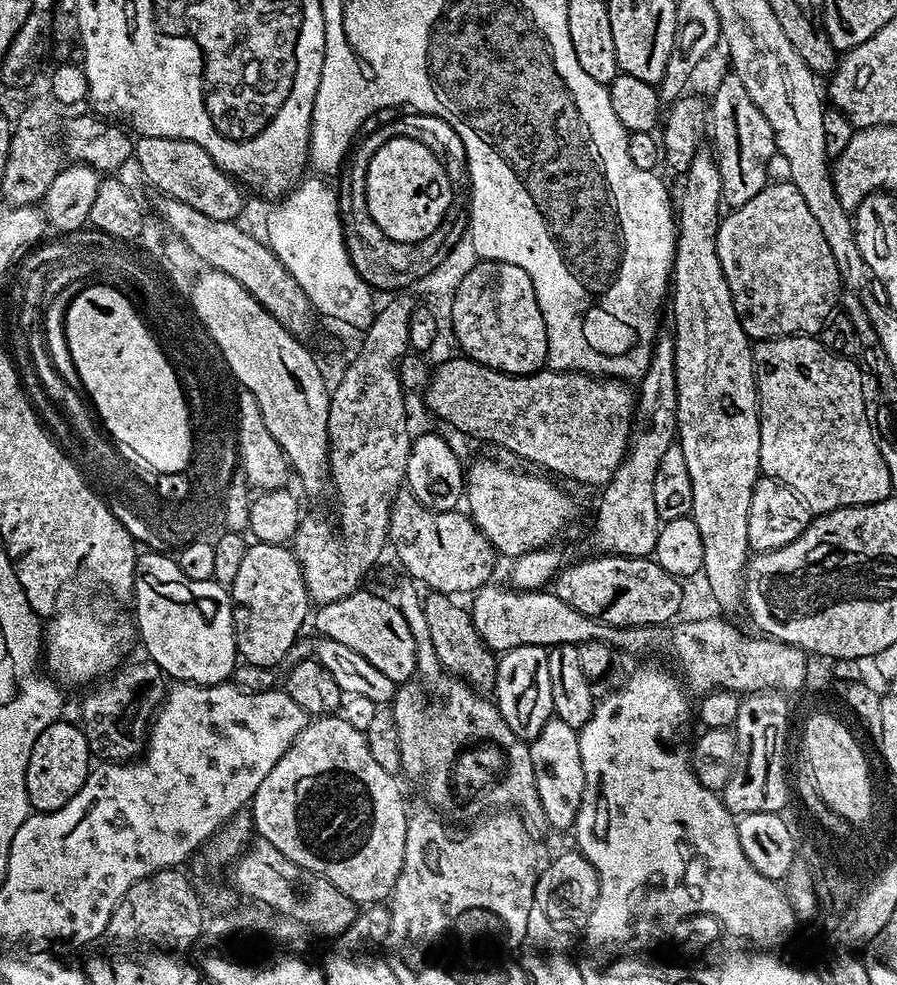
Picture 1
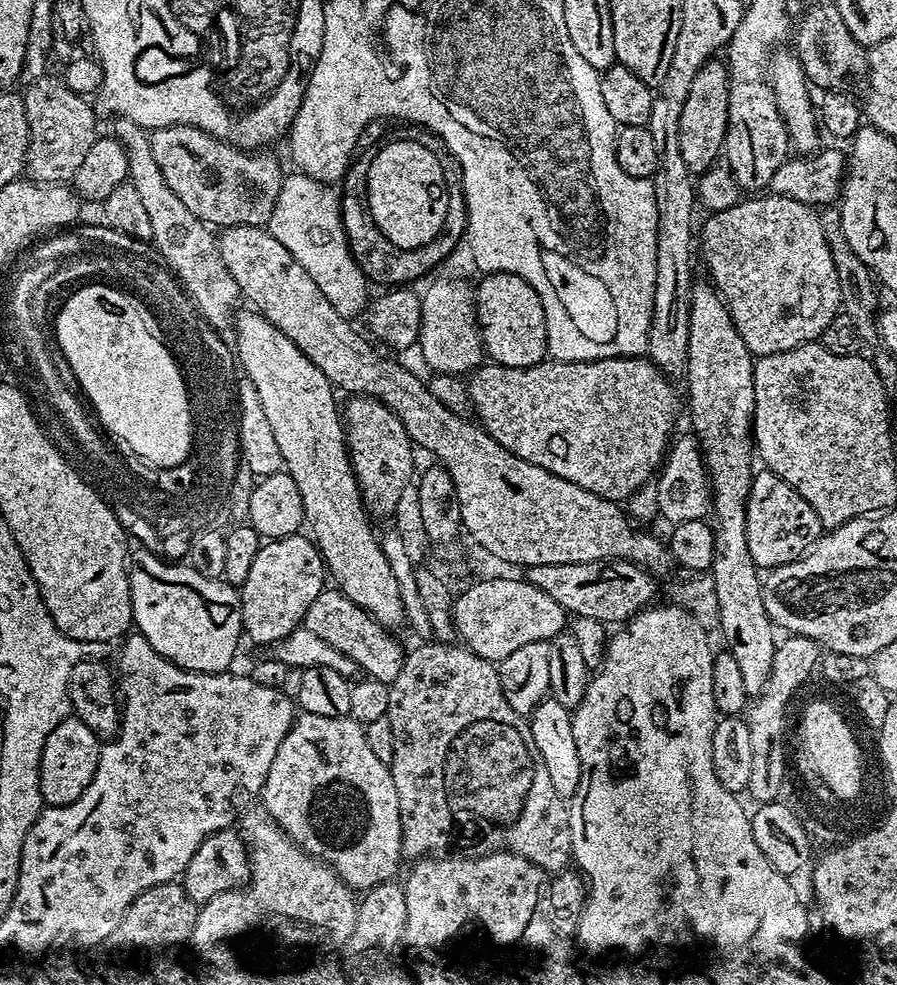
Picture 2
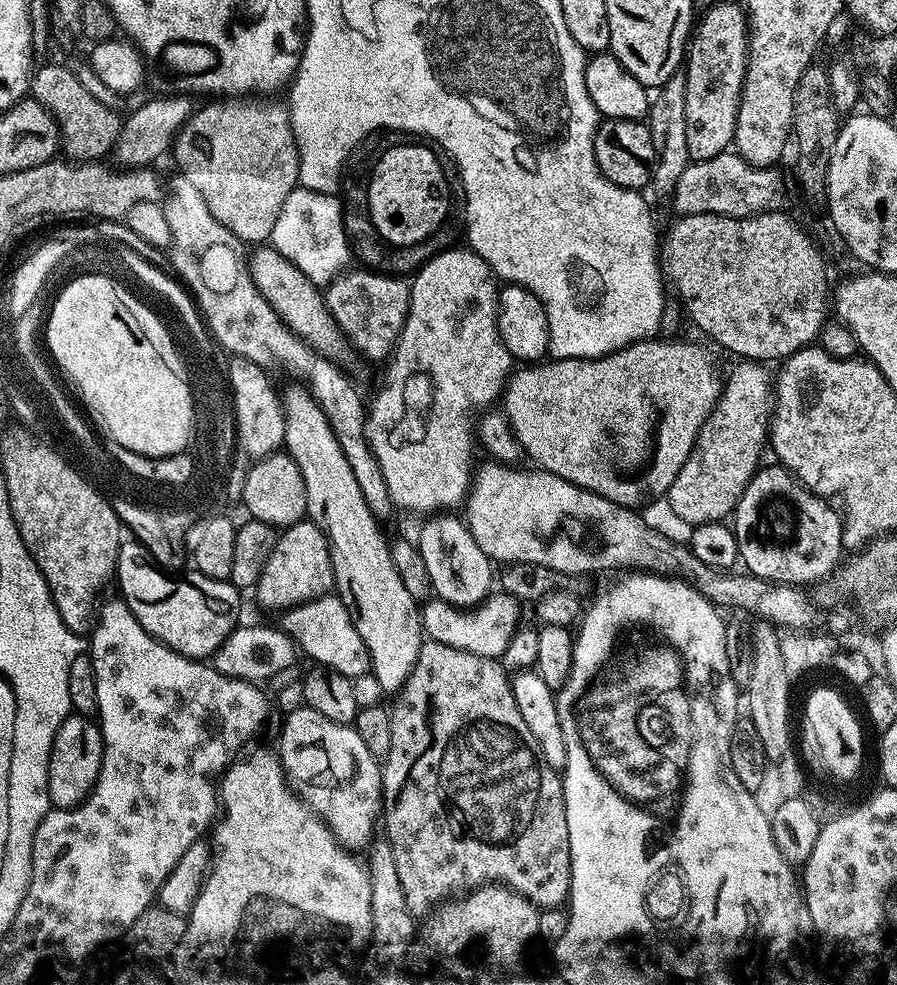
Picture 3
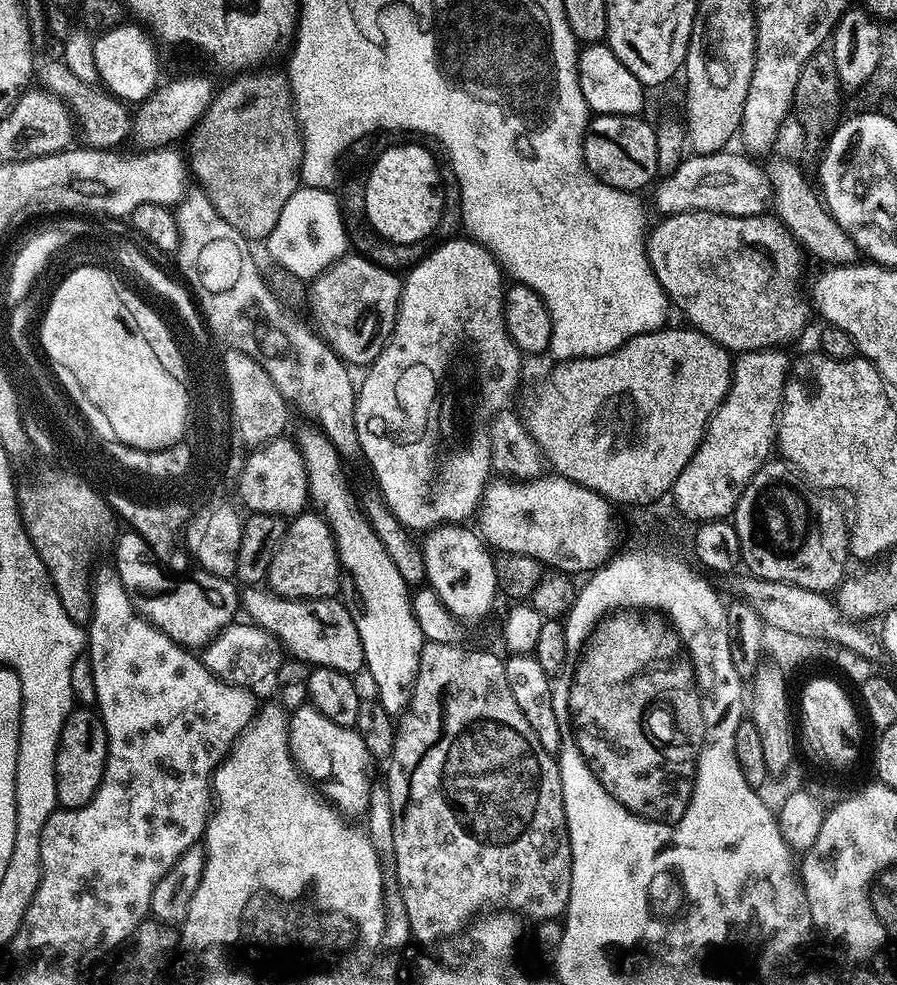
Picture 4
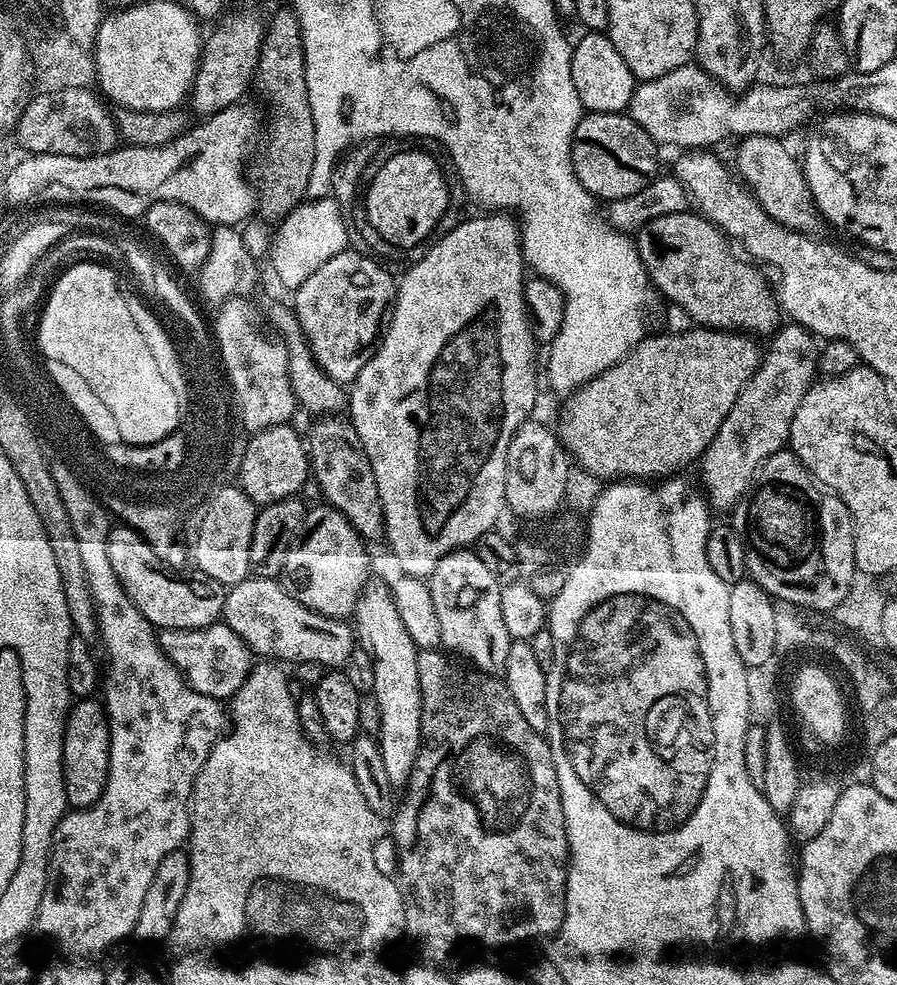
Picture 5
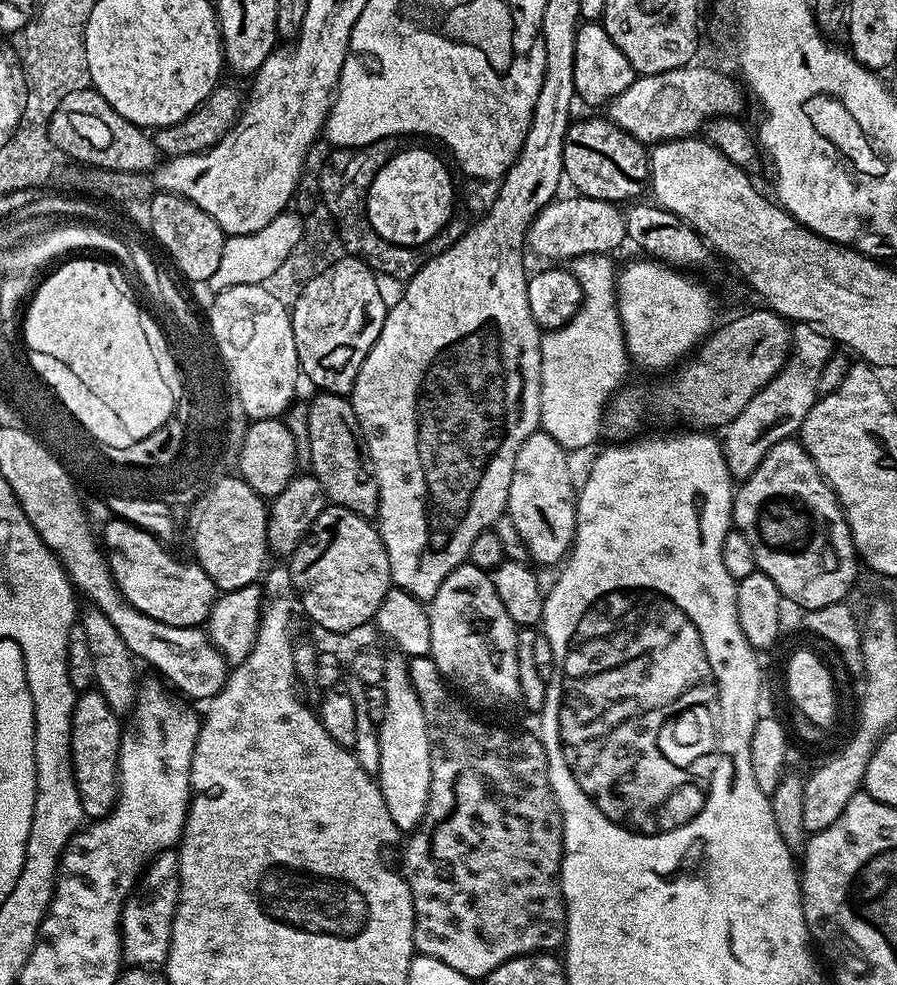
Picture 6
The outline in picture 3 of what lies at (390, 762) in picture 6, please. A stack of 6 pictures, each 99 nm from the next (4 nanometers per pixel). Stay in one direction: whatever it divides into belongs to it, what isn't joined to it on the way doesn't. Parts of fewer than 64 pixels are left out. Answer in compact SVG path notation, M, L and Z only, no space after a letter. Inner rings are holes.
M307 387L288 388L282 392L284 410L284 448L294 458L298 470L302 470L302 478L306 482L308 495L308 515L324 532L328 540L328 549L332 555L332 579L335 595L348 608L358 634L362 634L362 642L366 642L366 650L372 659L372 675L378 678L378 686L386 694L395 694L408 681L412 667L426 636L422 631L422 612L418 602L410 598L406 586L394 570L392 549L389 541L384 541L380 533L381 521L374 518L370 506L366 506L366 498L362 498L362 490L354 478L354 470L350 470L350 462L346 462L346 454L342 454L342 446L334 438L334 430L330 430L330 422L326 422L326 414L321 410L319 402L313 398Z

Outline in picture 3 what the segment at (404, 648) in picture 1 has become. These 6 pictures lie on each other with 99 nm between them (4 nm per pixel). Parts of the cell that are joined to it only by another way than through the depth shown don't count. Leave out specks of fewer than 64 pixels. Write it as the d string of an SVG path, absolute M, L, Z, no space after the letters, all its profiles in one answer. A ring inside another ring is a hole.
M335 594L307 600L296 608L289 608L279 617L278 624L295 644L317 665L338 670L338 674L353 678L372 671L372 659L362 642L362 634L354 626L352 616L340 597Z

